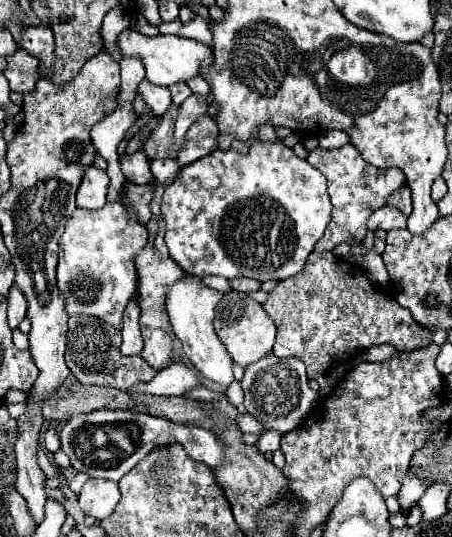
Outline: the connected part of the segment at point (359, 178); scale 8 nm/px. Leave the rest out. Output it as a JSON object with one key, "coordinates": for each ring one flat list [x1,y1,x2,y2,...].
{"coordinates":[[344,145,340,149,314,149,308,155,308,163,314,165,324,173,328,179,328,195,334,205,332,209,332,221,328,223,328,229,324,231,322,239,316,245,316,251,332,251,340,243,356,241,362,243,362,229,366,229,366,221,370,215,386,205,386,199,404,185,404,173,398,167,390,169,378,169,362,159,362,155,354,149,354,145]]}

